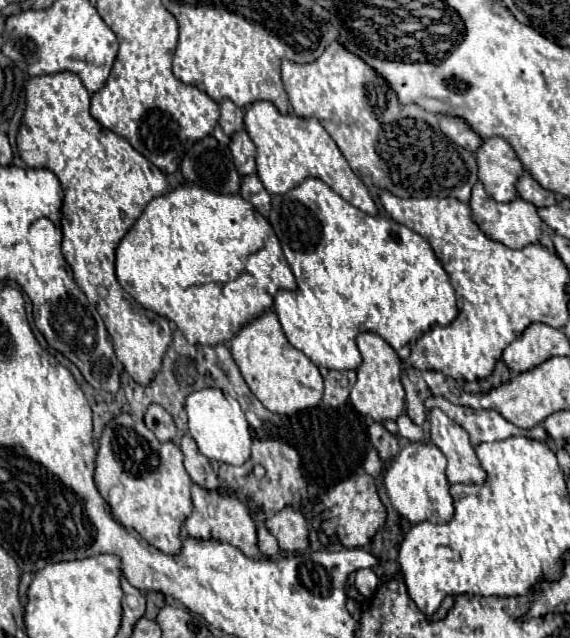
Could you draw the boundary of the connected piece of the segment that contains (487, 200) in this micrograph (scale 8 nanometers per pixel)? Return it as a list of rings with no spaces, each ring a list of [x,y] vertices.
[[[476,183],[472,187],[472,197],[470,197],[470,209],[476,225],[494,241],[504,243],[510,249],[522,249],[530,243],[536,243],[542,233],[542,219],[536,213],[536,207],[520,197],[516,197],[510,203],[498,203],[492,201],[492,197],[484,191],[482,183]]]

